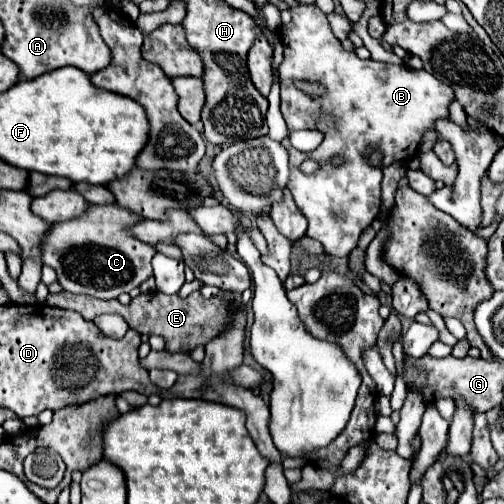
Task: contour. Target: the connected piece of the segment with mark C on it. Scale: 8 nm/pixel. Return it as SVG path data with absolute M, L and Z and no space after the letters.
M115 204L89 206L83 216L51 226L41 240L41 260L57 272L59 284L67 292L87 294L101 300L117 298L119 294L137 288L153 274L151 258L157 250L145 242L139 242L125 230L137 220L141 220L141 216Z

